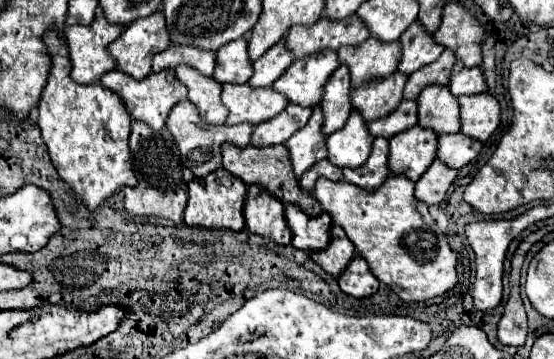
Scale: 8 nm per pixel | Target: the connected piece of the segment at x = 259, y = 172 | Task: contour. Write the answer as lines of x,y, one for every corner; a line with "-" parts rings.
224,143
222,145
222,157
224,157
224,169
228,169
236,177
240,177
244,183
248,183
248,185
258,183
258,185
270,189
272,193
276,193
280,201
300,205
302,211
306,211
312,217
322,213
322,207
314,199
314,195
300,189
300,183
298,183
298,179
296,179
296,175
292,171
290,153
288,153
286,145
270,145
270,147
248,145
248,147
238,147
238,145
232,145
232,143

